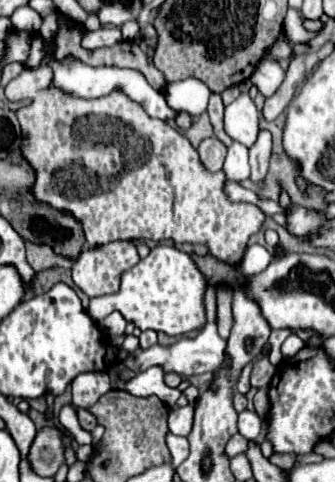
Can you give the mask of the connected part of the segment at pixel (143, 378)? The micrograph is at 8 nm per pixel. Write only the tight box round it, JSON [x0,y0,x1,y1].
[126,367,182,407]

